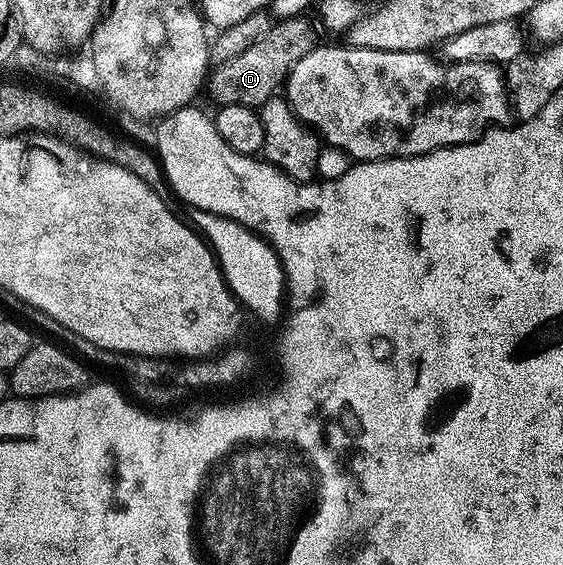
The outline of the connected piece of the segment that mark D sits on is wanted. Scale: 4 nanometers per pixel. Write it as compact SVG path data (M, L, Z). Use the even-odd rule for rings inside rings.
M303 18L278 19L273 28L267 30L267 34L259 38L259 42L254 42L249 49L243 50L243 54L235 54L235 58L220 61L207 77L207 92L209 88L209 96L214 100L214 105L242 104L248 108L260 109L261 105L268 102L271 97L278 95L279 89L289 79L289 71L293 69L295 62L299 62L303 54L307 54L315 47L313 32L304 20Z

